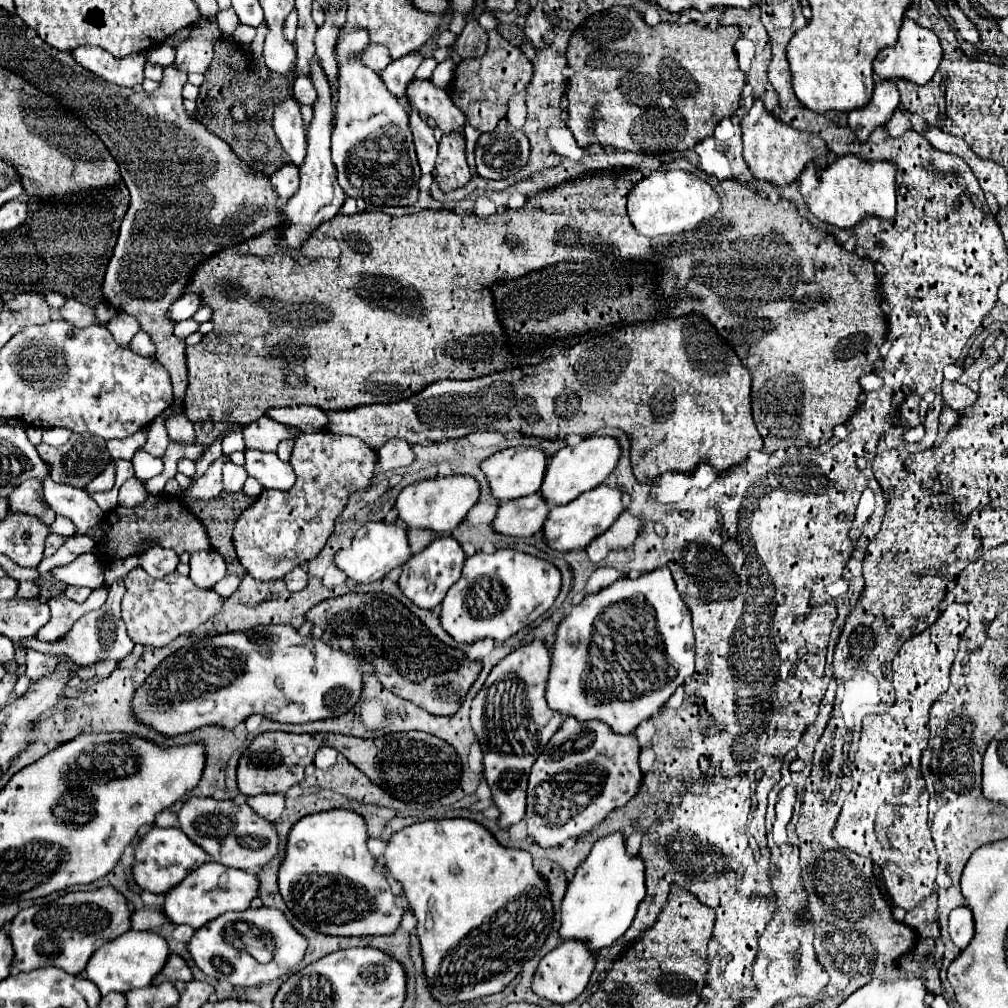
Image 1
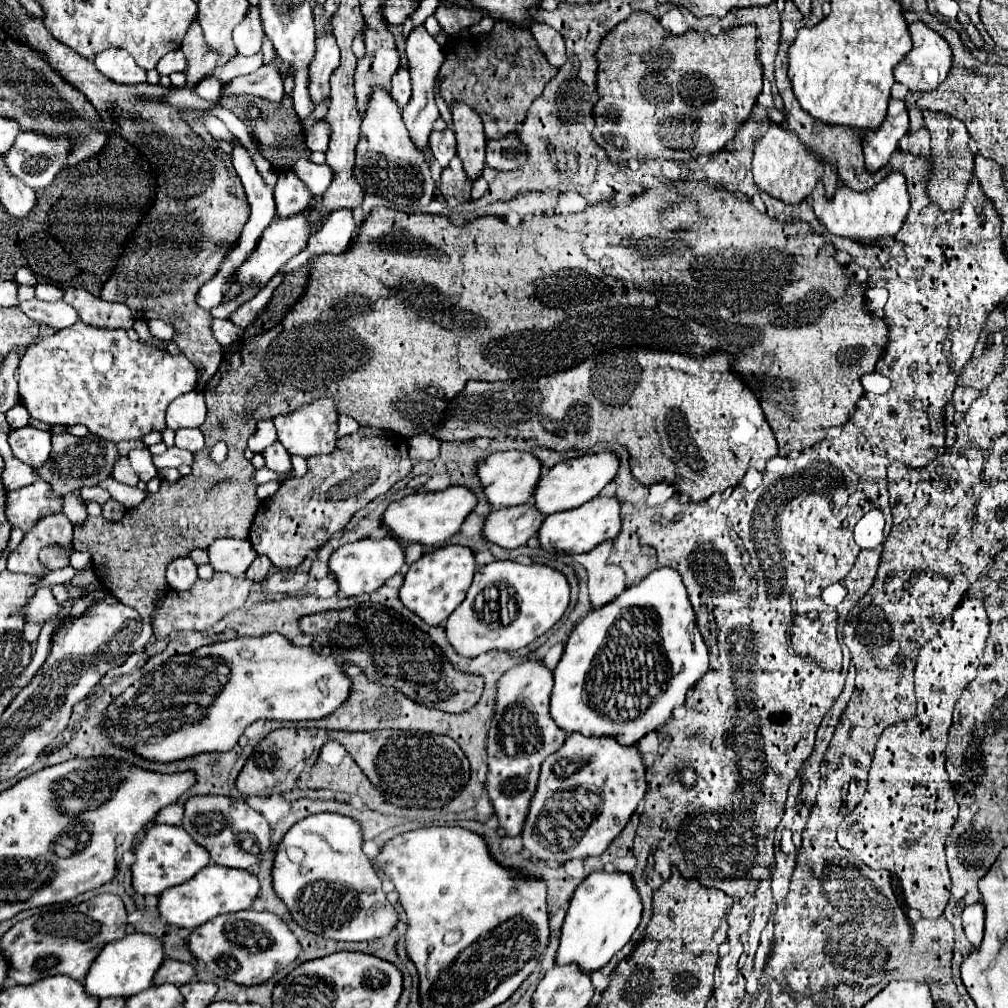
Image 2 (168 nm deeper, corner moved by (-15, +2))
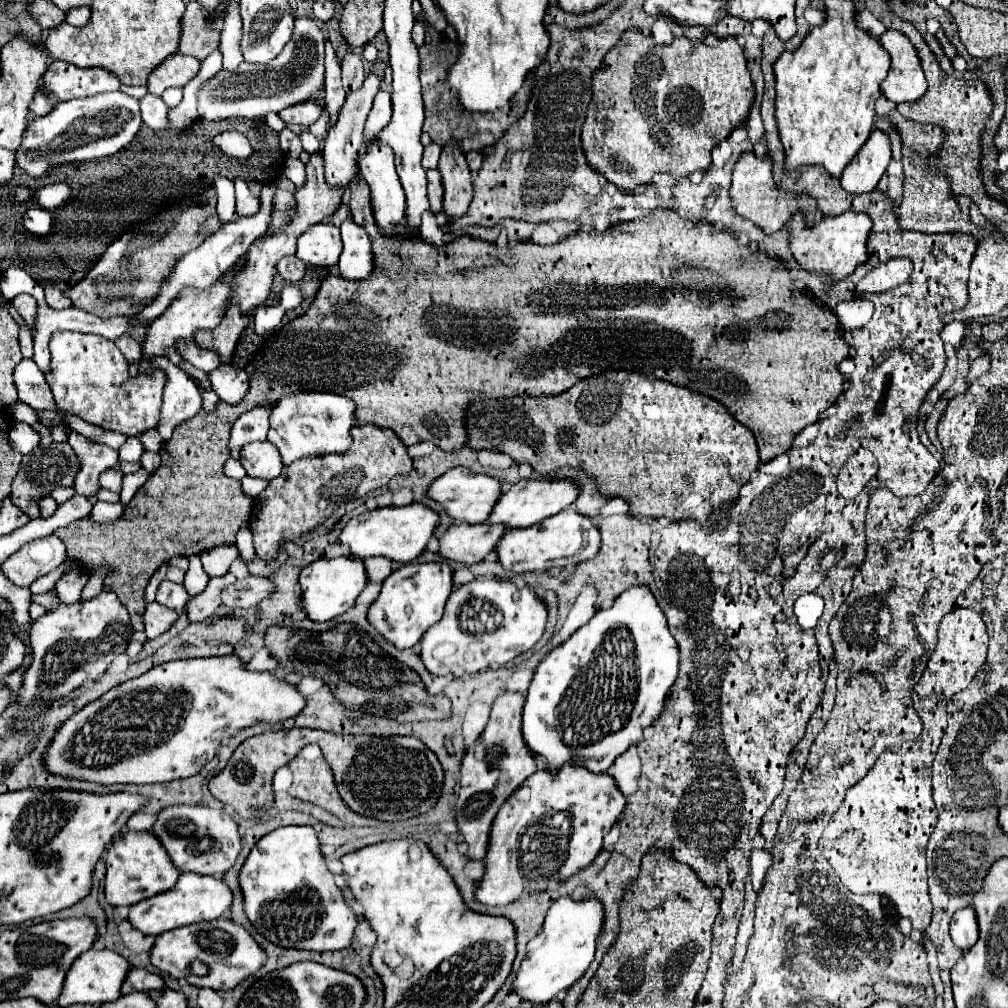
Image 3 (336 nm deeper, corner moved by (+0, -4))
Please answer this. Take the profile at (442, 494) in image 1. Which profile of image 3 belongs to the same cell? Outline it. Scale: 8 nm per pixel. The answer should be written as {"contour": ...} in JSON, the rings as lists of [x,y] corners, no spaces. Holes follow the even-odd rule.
{"contour":[[[410,503],[404,507],[380,507],[364,515],[352,517],[340,533],[340,543],[346,543],[354,557],[368,559],[372,555],[382,555],[392,561],[410,563],[420,557],[428,541],[434,537],[434,529],[440,515],[422,503]]]}

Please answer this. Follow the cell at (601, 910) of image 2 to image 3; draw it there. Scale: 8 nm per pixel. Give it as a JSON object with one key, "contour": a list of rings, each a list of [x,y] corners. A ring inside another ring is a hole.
{"contour":[[[564,895],[556,899],[546,913],[542,931],[526,947],[526,957],[514,981],[514,993],[530,1003],[546,1003],[562,997],[562,991],[588,971],[596,951],[596,939],[604,929],[604,919],[604,905],[596,897],[574,899]]]}

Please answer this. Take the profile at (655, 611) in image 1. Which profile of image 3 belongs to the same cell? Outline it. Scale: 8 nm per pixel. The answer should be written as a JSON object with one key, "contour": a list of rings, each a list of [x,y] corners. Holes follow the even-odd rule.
{"contour":[[[630,587],[614,599],[612,607],[600,609],[586,625],[540,661],[524,703],[524,741],[552,771],[568,761],[574,761],[594,773],[606,771],[618,755],[642,739],[644,729],[650,727],[662,713],[670,687],[678,679],[678,667],[680,649],[668,629],[666,615],[660,611],[656,597],[650,587]]]}

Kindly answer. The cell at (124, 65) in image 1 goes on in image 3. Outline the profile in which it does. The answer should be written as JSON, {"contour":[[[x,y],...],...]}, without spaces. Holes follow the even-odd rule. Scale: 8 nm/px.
{"contour":[[[52,61],[44,73],[44,87],[60,101],[70,101],[76,97],[90,97],[106,91],[118,91],[122,87],[120,79],[104,67],[76,67],[64,61]]]}

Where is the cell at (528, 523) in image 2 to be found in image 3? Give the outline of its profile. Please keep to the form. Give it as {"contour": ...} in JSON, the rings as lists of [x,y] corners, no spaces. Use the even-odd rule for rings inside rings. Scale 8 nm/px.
{"contour":[[[454,523],[446,535],[440,539],[440,553],[446,559],[454,559],[466,565],[484,561],[492,551],[496,551],[496,543],[506,533],[506,525],[498,523]]]}

